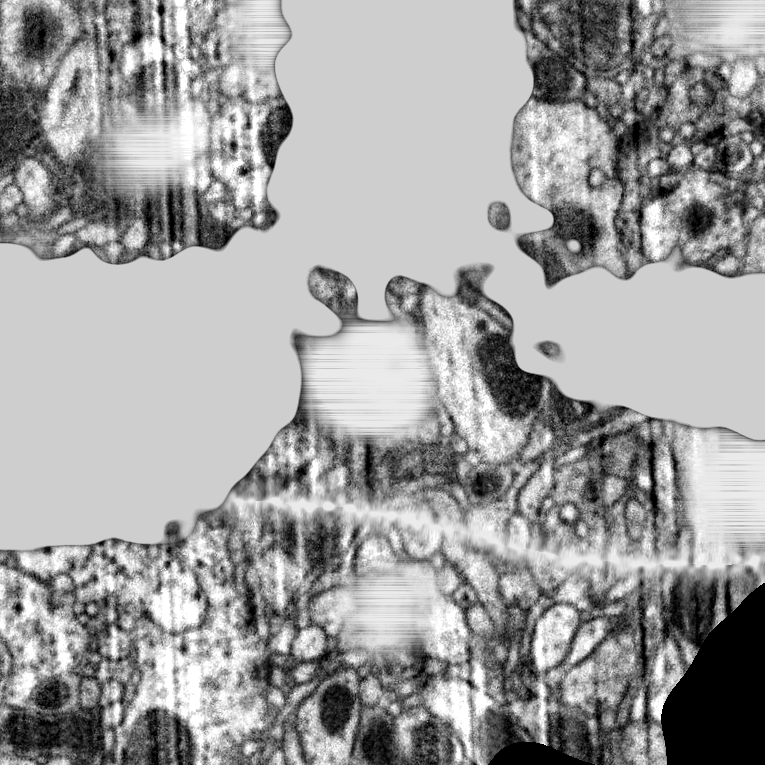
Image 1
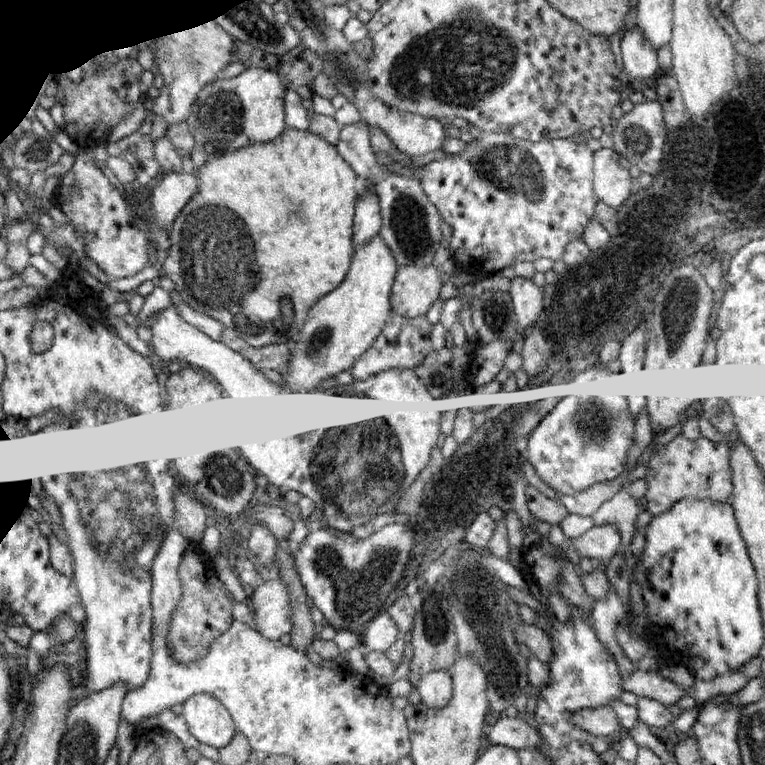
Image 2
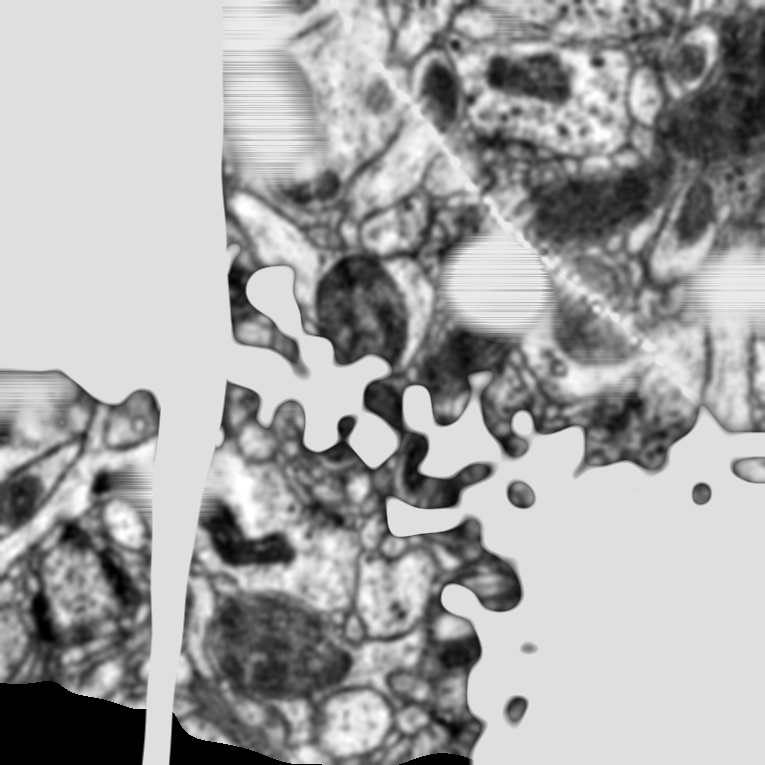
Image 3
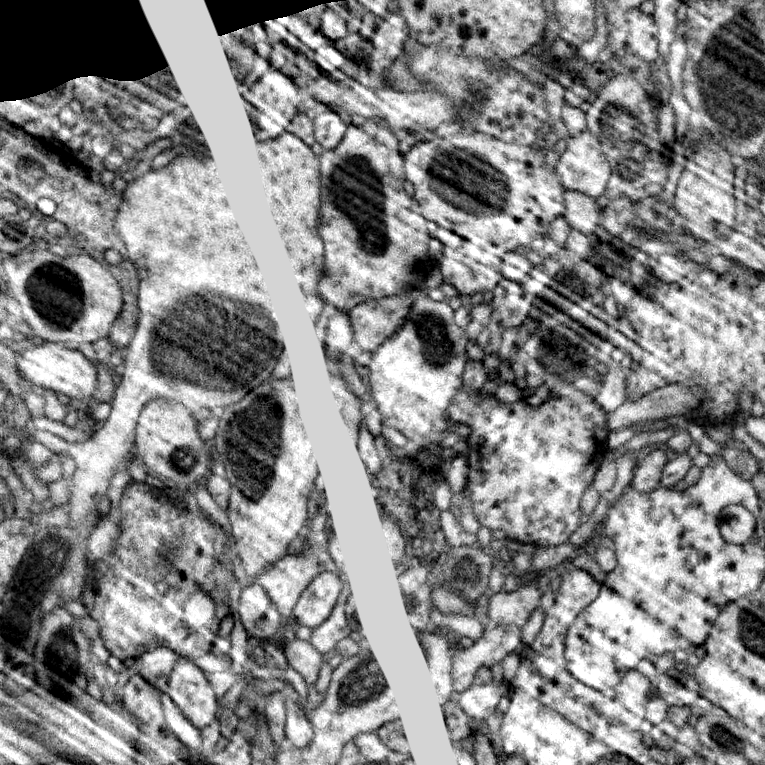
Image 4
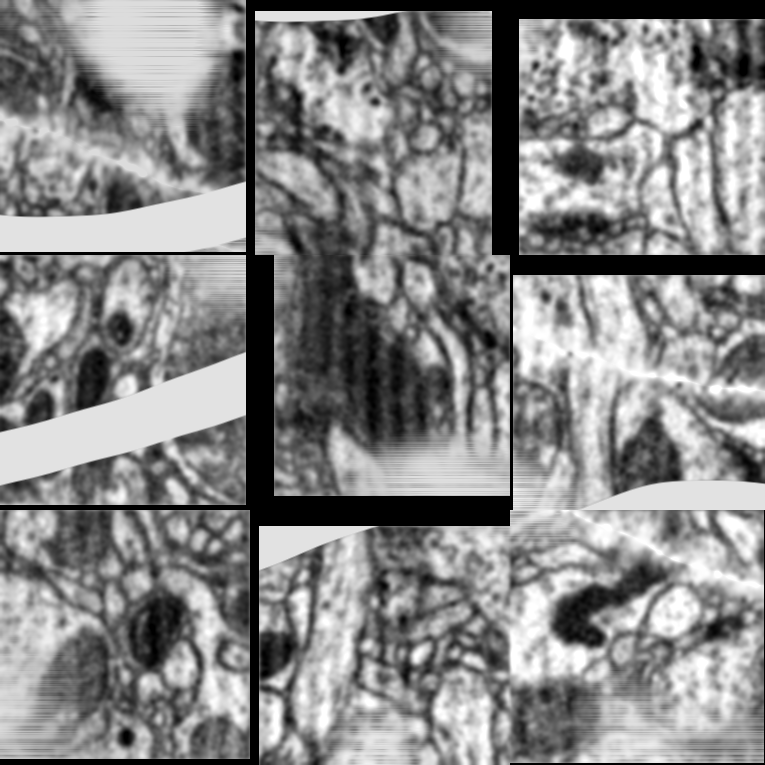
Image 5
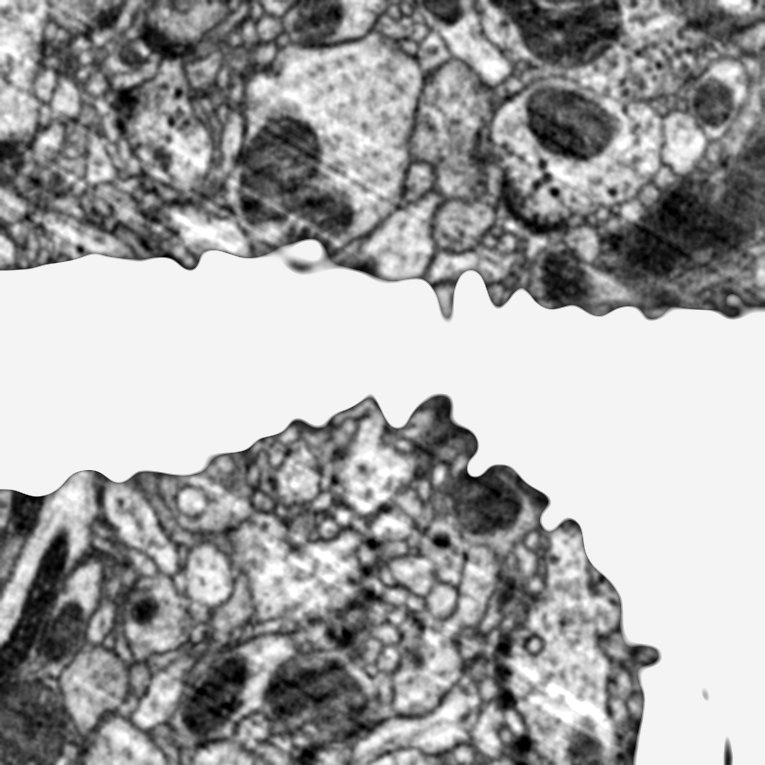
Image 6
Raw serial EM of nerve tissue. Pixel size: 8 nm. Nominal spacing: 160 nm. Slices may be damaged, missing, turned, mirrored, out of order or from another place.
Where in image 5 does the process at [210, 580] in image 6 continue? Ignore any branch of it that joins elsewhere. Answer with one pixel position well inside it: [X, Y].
[676, 612]

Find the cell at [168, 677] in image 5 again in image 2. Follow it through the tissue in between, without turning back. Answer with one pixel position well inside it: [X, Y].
[94, 207]

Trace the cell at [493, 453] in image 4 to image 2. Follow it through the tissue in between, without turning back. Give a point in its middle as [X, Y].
[585, 440]

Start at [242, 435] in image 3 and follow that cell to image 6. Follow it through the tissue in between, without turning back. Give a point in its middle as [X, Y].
[298, 482]

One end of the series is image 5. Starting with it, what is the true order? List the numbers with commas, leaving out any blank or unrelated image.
5, 3, 2, 6, 1, 4

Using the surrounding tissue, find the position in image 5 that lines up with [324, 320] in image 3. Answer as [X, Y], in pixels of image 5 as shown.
[22, 359]

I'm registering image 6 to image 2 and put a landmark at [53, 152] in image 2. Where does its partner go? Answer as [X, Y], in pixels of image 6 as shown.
[131, 56]

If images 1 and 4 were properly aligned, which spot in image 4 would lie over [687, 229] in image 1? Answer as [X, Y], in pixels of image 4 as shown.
[57, 303]

